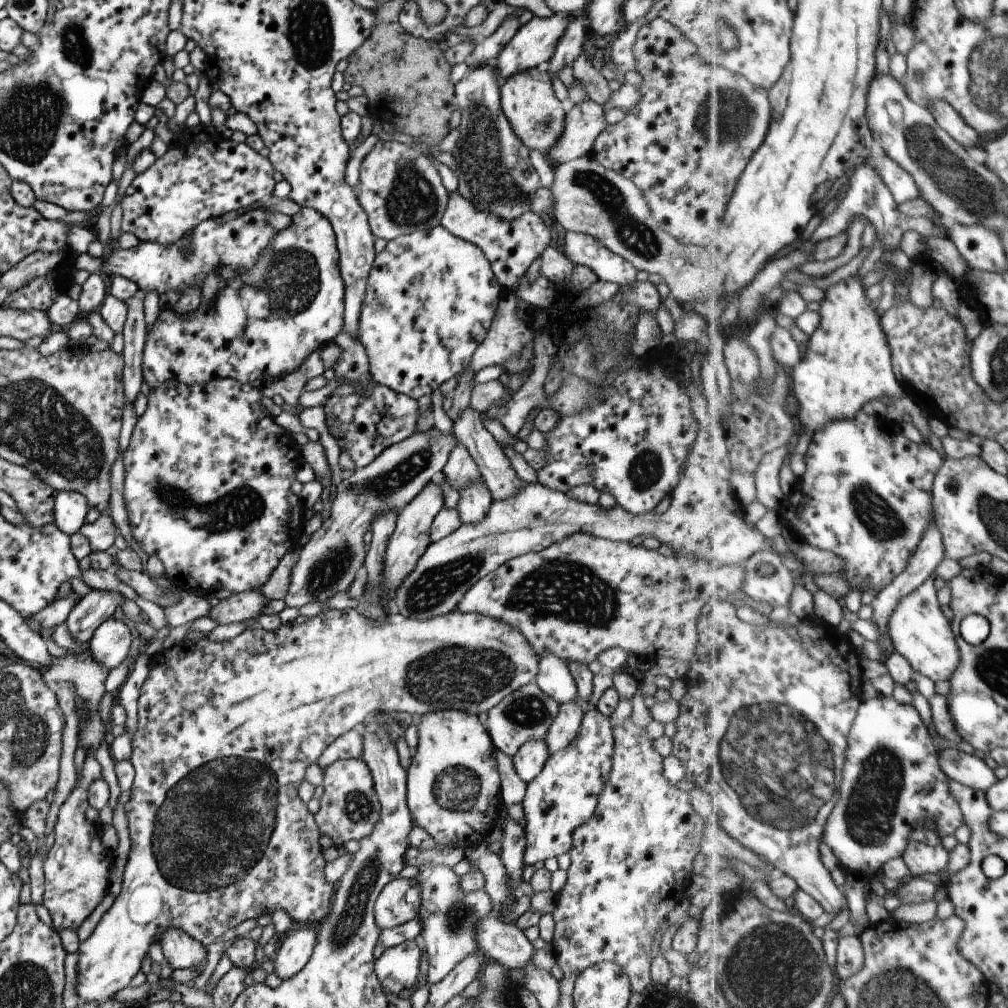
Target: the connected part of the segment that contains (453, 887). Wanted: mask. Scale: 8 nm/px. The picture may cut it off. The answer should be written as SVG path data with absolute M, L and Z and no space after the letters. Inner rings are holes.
M423 864L417 867L418 873L415 876L420 890L420 908L416 919L421 922L421 932L416 939L420 952L425 952L428 957L427 985L435 984L443 980L444 976L463 960L467 954L475 951L477 940L475 940L475 926L479 924L481 918L485 918L491 911L491 902L487 893L481 890L473 892L461 892L459 888L459 878L449 866L441 864Z

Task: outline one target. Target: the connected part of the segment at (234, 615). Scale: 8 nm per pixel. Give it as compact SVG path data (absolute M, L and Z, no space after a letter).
M259 590L235 593L211 606L208 617L217 624L243 622L249 618L257 618L263 612L269 600Z

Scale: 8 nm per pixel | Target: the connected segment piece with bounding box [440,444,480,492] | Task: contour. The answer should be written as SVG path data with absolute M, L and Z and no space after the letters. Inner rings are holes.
M458 444L449 452L440 474L447 480L451 490L455 490L455 492L463 490L469 482L480 479L477 464L473 462L473 458L469 456L467 450L461 444Z

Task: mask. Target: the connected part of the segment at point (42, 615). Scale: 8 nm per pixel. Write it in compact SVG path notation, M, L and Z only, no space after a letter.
M71 591L65 597L55 599L51 604L38 610L35 614L29 616L29 618L25 617L25 624L35 634L40 634L40 629L51 628L64 622L65 617L69 614L71 608L77 604L79 599L80 597Z

